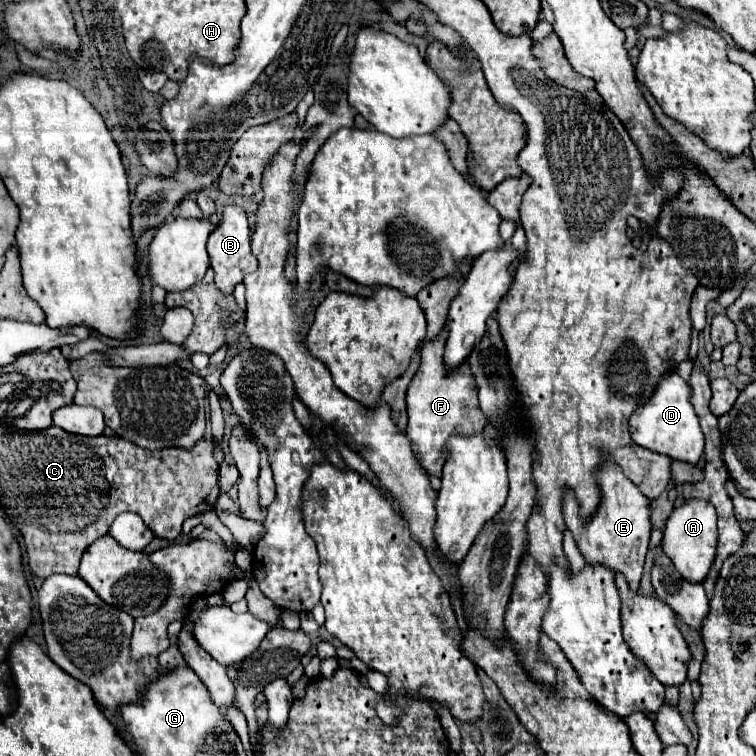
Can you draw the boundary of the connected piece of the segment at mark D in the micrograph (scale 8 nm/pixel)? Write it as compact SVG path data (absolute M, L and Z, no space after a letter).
M677 373L665 375L663 381L657 383L657 389L651 399L635 409L631 417L631 437L641 447L663 453L677 461L697 465L703 455L705 435L699 427L699 417L691 403L691 385Z

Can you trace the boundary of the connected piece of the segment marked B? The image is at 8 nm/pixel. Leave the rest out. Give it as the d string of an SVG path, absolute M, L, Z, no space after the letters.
M227 205L223 211L223 219L217 229L209 235L207 251L211 257L211 267L215 271L215 283L223 293L233 293L233 287L243 281L243 277L257 269L257 259L251 253L251 229L247 223L247 215L239 205Z

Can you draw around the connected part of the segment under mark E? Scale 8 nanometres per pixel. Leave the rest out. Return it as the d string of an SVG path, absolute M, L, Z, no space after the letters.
M603 451L601 463L593 471L593 477L597 479L597 487L601 491L601 503L595 509L595 513L581 521L579 519L579 503L575 499L575 493L571 489L565 489L563 493L563 517L565 525L573 533L577 547L581 555L589 563L603 563L613 571L619 571L627 577L631 587L639 585L641 573L643 573L643 563L645 563L645 553L649 549L649 537L651 537L651 507L649 499L623 475L623 469L619 463L615 463L613 455Z

